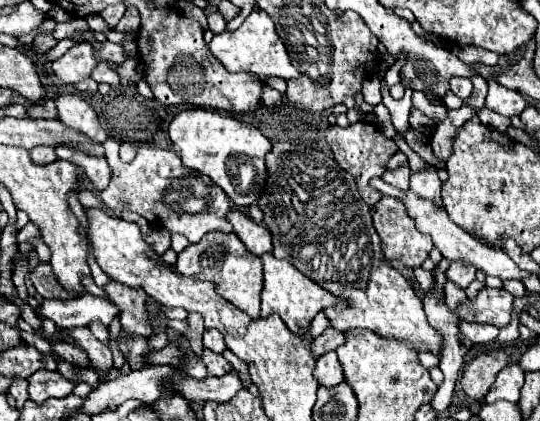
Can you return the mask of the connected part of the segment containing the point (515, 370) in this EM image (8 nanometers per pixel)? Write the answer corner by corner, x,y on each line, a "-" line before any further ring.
507,365
497,373
495,383
491,385
485,403
495,403
499,399
517,403
519,401
519,389
523,387
523,369
519,365

